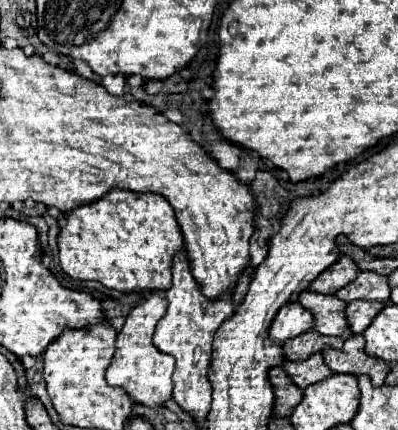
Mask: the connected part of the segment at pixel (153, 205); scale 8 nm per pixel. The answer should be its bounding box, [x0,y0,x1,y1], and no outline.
[58,189,184,293]

